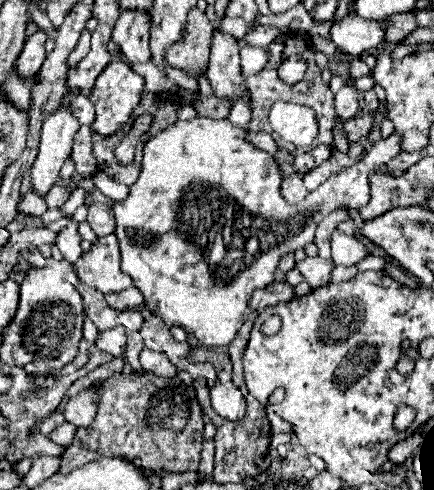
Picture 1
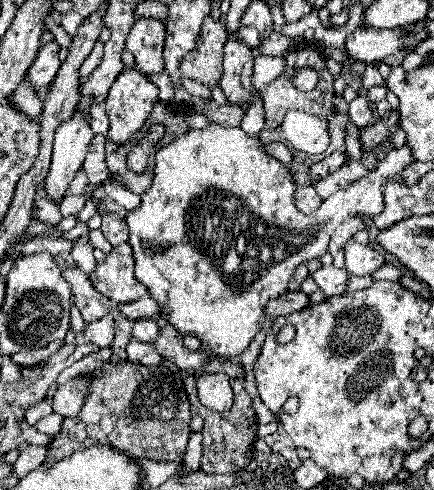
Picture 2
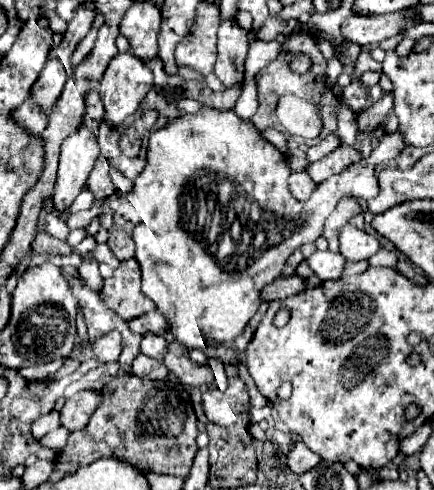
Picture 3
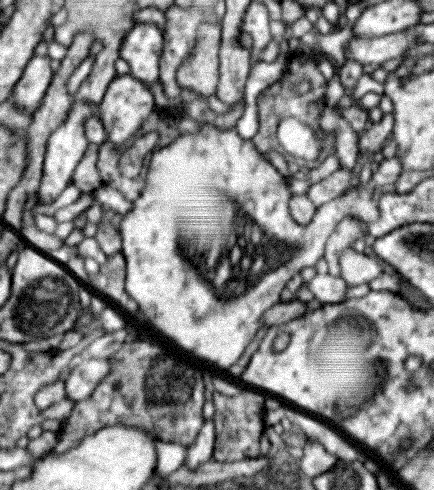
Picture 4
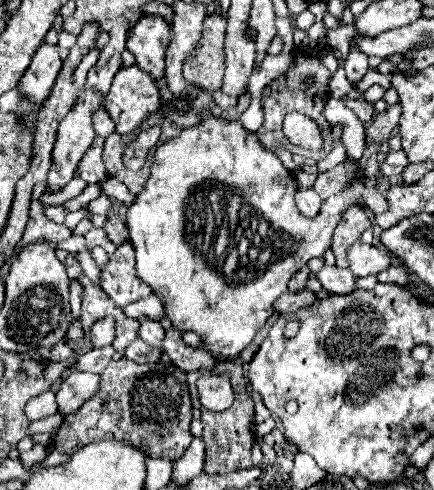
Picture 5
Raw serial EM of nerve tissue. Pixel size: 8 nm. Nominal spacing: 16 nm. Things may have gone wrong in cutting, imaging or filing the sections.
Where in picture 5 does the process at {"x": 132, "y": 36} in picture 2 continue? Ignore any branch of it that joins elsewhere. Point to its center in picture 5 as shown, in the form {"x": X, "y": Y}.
{"x": 149, "y": 41}

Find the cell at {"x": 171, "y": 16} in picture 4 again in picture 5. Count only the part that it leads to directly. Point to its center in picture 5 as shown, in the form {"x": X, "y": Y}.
{"x": 189, "y": 17}

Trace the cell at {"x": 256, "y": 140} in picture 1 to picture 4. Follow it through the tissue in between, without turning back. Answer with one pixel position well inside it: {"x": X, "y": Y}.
{"x": 281, "y": 165}

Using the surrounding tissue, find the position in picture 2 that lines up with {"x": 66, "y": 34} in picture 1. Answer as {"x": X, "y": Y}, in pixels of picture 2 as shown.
{"x": 79, "y": 43}

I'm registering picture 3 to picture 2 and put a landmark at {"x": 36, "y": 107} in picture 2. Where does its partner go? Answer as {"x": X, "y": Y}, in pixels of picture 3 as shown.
{"x": 42, "y": 122}

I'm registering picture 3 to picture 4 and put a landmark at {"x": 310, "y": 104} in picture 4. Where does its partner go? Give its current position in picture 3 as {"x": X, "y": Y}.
{"x": 309, "y": 82}

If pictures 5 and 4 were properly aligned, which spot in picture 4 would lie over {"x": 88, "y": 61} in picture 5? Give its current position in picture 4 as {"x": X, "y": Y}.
{"x": 80, "y": 71}

